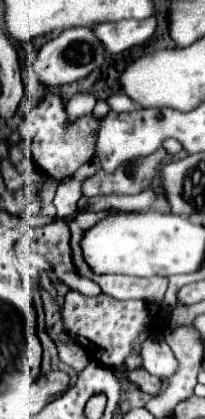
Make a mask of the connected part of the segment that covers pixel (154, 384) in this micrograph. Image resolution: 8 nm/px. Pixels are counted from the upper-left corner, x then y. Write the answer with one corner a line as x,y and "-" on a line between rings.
137,370
137,374
129,374
129,382
137,384
143,392
149,392
149,394
157,394
161,386
161,380
157,376
151,376
145,370

